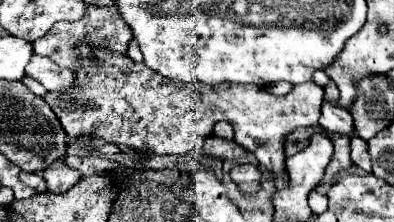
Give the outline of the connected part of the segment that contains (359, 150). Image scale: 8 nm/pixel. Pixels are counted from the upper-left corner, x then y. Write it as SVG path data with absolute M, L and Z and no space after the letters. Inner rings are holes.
M354 135L350 139L350 149L352 149L352 161L354 161L354 165L362 167L364 171L370 171L372 165L370 165L370 155L368 155L368 143L364 139L360 139L358 135Z

